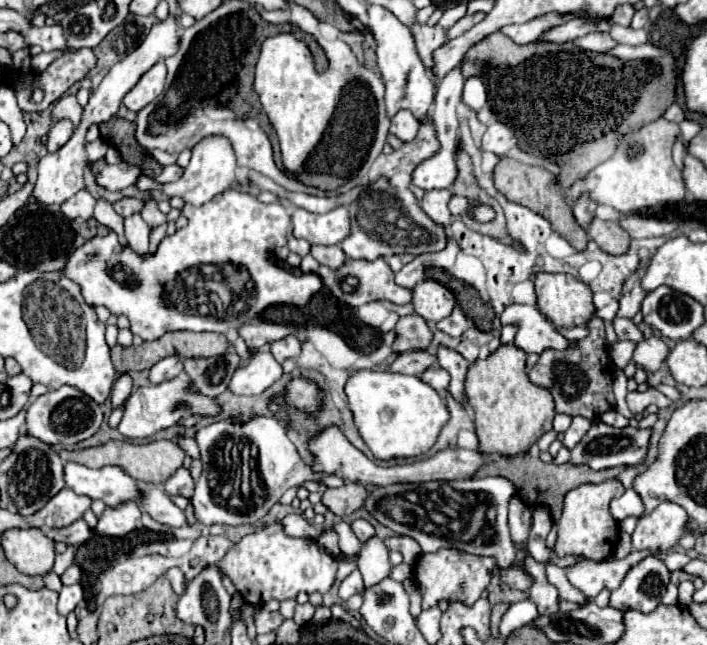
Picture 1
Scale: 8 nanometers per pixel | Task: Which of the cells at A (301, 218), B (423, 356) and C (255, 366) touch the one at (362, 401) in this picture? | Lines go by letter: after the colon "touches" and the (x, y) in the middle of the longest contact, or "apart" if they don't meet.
A: apart
B: touches (404, 373)
C: apart

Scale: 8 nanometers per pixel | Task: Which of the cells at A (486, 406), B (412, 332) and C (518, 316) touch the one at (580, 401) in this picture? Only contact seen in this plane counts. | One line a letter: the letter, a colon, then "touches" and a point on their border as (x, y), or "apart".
A: touches (544, 387)
B: apart
C: touches (559, 349)

